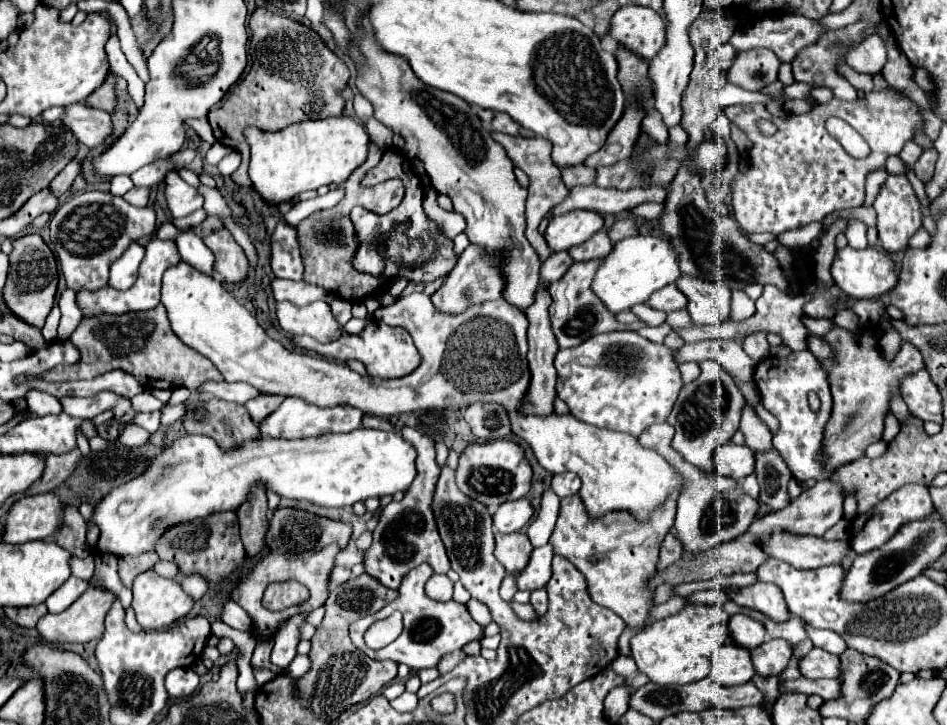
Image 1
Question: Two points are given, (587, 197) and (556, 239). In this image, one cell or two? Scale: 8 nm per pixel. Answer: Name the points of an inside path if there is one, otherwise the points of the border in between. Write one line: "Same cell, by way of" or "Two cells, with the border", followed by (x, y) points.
Two cells, with the border (554, 215), (566, 214), (571, 210), (585, 209), (593, 212), (598, 212), (600, 215), (605, 217)

